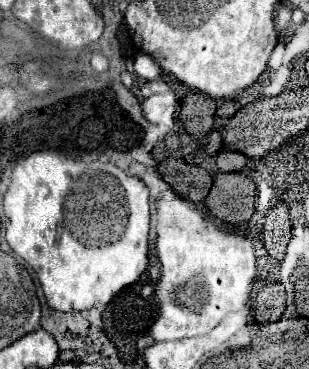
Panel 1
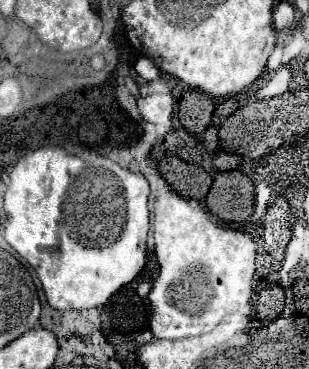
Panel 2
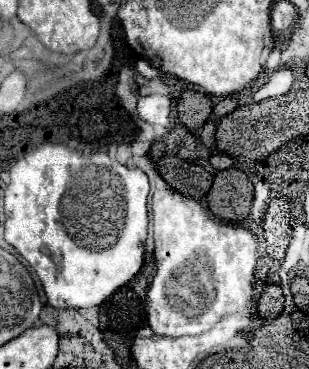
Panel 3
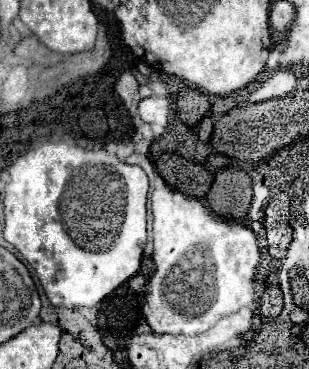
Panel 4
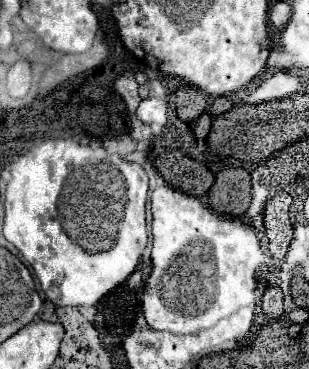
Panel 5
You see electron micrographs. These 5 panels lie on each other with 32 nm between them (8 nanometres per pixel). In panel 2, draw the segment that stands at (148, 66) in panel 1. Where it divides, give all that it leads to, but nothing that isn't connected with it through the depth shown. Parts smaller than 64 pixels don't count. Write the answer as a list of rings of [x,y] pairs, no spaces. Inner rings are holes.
[[[138,56],[133,68],[135,72],[147,81],[152,81],[159,76],[160,70],[150,60],[150,56]]]

